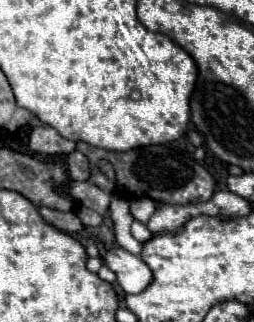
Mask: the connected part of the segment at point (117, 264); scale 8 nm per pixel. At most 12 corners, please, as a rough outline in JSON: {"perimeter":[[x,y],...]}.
{"perimeter":[[110,247],[104,263],[126,293],[140,293],[152,281],[138,255]]}

